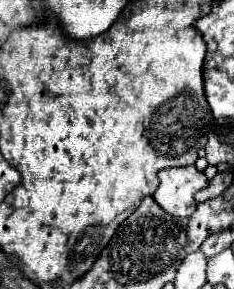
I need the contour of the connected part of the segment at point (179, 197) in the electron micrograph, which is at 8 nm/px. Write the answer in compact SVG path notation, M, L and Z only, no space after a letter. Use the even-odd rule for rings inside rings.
M195 165L163 169L153 199L173 217L189 217L195 209L195 193L207 187L207 177Z

